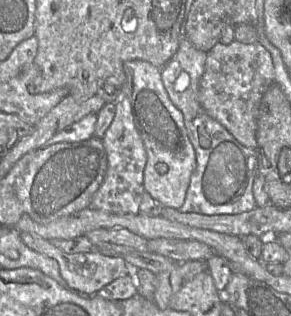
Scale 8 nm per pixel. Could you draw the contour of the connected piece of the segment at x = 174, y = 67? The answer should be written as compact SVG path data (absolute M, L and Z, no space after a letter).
M182 36L174 56L161 68L161 79L171 102L182 112L185 128L196 155L196 168L191 175L183 205L178 209L184 213L204 215L239 214L257 207L253 196L253 183L257 172L258 153L243 146L222 124L211 118L199 102L199 83L205 69L207 53L201 51Z

